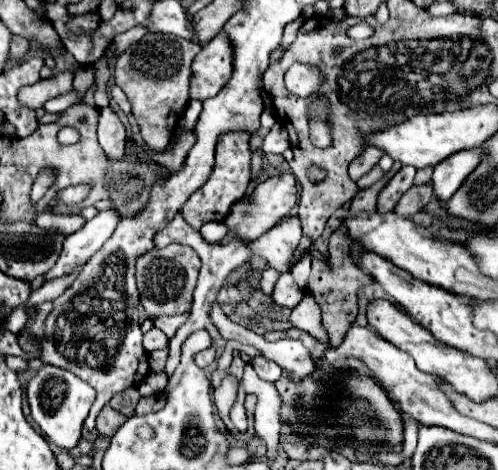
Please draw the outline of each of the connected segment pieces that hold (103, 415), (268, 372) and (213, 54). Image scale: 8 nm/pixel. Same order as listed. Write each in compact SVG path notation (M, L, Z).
M106 405L106 407L100 411L98 419L96 419L96 429L98 429L98 433L102 433L102 435L114 435L114 431L116 431L122 423L124 423L124 415L118 413L118 411L114 411L110 405Z
M254 357L254 359L252 359L252 367L254 367L254 371L258 373L258 377L264 379L264 381L274 383L274 381L278 381L278 379L282 377L280 365L276 365L274 361L268 361L266 357Z
M218 33L212 41L202 45L202 51L192 61L190 99L214 97L232 75L232 47L230 41Z

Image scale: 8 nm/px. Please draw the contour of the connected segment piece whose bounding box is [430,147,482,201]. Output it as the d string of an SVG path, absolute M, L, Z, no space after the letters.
M474 147L474 149L458 151L448 159L444 159L442 163L438 163L434 167L434 175L430 181L436 199L448 201L456 193L456 189L462 185L462 181L480 163L480 155L482 155L482 149Z

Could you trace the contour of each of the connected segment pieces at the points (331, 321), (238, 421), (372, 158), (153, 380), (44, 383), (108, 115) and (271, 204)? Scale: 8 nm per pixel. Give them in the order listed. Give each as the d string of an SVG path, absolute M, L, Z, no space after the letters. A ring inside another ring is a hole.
M342 225L330 235L330 243L328 243L330 257L326 261L322 261L322 259L314 259L312 261L312 273L310 273L308 291L318 301L318 305L322 307L322 323L328 329L330 345L322 345L312 335L308 335L308 333L304 333L300 329L290 329L286 333L272 333L272 335L268 335L270 339L298 339L310 349L314 359L320 359L324 351L336 349L342 343L344 331L348 331L348 327L354 323L354 319L358 315L358 289L372 283L372 279L358 265L354 265L354 261L352 261L352 245L354 243L356 241L348 235L348 229Z
M240 389L238 401L234 403L234 407L230 411L230 419L232 419L232 423L234 423L234 427L238 431L246 431L246 427L248 427L248 423L246 423L246 409L244 409L244 395L246 393Z
M368 147L360 157L356 157L350 163L350 177L352 177L352 181L358 181L364 173L368 173L378 163L378 159L382 155L384 155L384 151L376 149L376 147Z
M150 371L150 373L146 375L146 379L144 379L144 383L138 385L138 391L140 391L142 397L156 395L156 393L162 393L162 391L164 391L166 383L168 383L168 375L166 375L166 371L160 371L160 373Z
M44 365L28 385L28 401L32 409L32 419L56 447L66 451L78 445L82 437L82 425L94 403L94 397L96 397L96 391L86 381L54 365Z
M100 107L98 119L98 141L100 147L112 161L120 161L126 149L126 127L114 107Z
M284 173L280 177L270 177L256 185L250 199L242 199L242 201L234 203L230 215L226 217L224 223L228 225L228 229L232 233L236 233L242 239L248 239L248 241L258 239L268 229L272 229L274 223L282 221L290 213L290 209L296 205L296 193L298 193L298 189L296 189L296 179L292 173Z

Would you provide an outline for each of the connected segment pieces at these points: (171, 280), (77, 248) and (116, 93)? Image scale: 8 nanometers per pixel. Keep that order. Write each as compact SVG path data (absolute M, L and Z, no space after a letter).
M168 245L164 249L152 249L136 263L136 281L140 291L140 303L146 315L180 315L192 307L192 291L196 287L200 271L200 257L192 247Z
M114 209L100 211L94 219L86 221L84 227L72 235L66 237L62 255L58 257L56 265L44 275L44 281L52 281L56 277L70 275L76 265L88 261L114 233L120 217Z
M112 85L112 89L110 89L110 97L112 97L112 101L120 107L120 111L124 111L126 115L130 115L130 103L128 103L126 95L120 91L118 85Z

